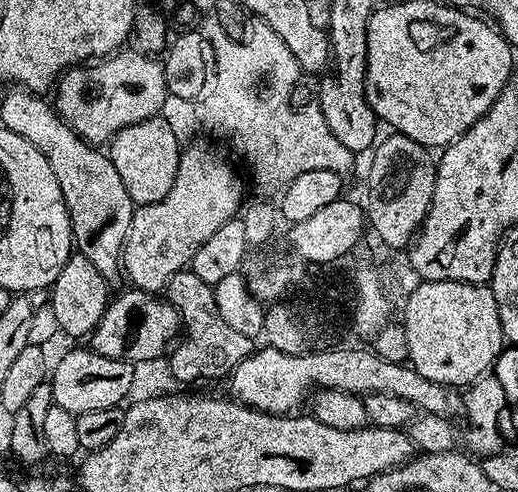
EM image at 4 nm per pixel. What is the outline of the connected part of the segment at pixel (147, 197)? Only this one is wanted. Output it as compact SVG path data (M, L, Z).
M161 115L131 124L115 133L107 154L136 206L163 201L177 177L182 153L181 139Z

